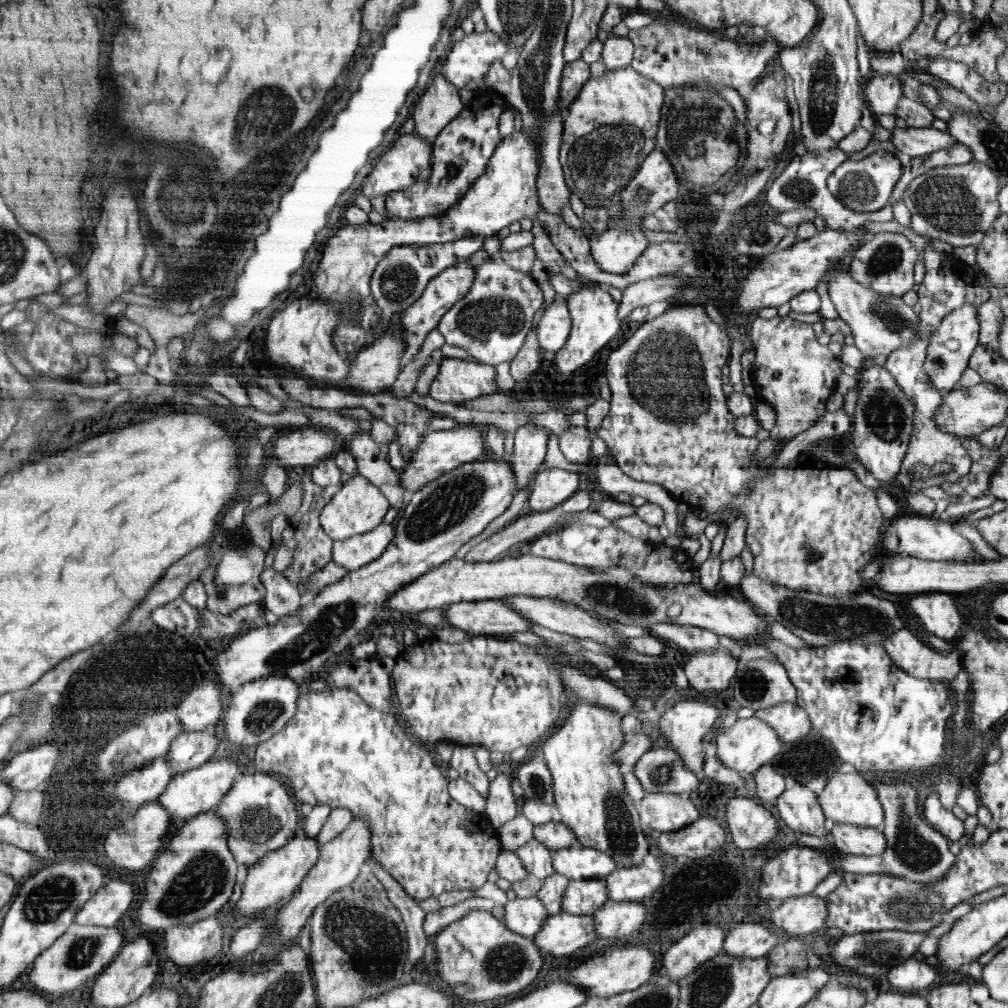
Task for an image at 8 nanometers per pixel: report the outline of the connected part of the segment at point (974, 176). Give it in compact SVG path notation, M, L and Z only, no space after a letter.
M973 161L969 164L938 167L918 175L910 182L912 190L904 190L902 201L910 210L911 228L914 232L942 240L953 246L979 245L984 238L984 233L990 229L990 225L1000 214L998 193L1000 192L1000 181L994 169L984 162Z

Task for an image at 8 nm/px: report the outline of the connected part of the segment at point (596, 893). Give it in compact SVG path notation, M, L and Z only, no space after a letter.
M603 879L570 881L562 898L562 911L590 916L609 900L608 886Z

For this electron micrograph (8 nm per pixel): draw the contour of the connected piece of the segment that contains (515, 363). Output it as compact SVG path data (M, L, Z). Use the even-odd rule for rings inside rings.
M534 326L528 332L520 352L509 362L510 374L516 381L526 380L536 372L542 360L538 340L538 326Z

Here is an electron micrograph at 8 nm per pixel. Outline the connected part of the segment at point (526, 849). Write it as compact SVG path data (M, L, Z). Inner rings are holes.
M533 838L524 846L517 848L515 852L524 864L524 868L536 878L545 879L555 873L554 866L552 866L553 851L544 846L544 843Z

